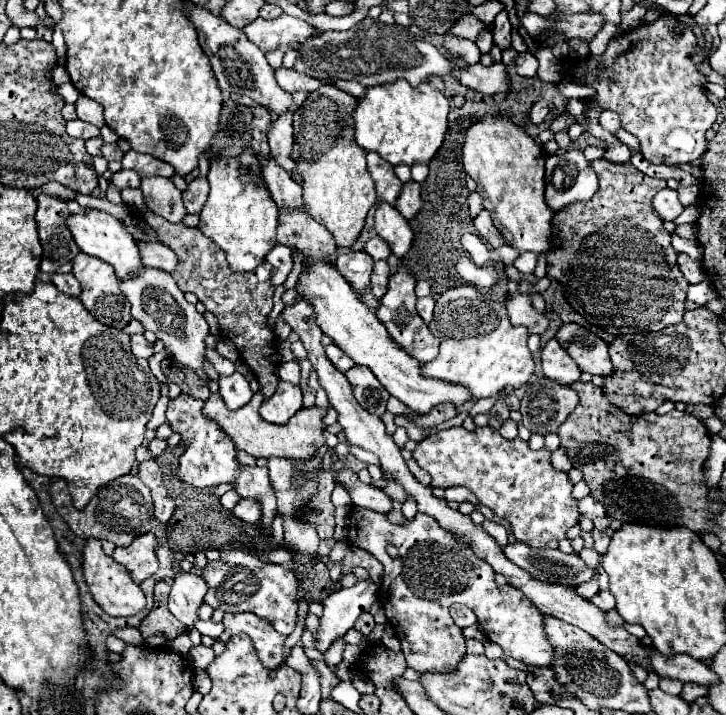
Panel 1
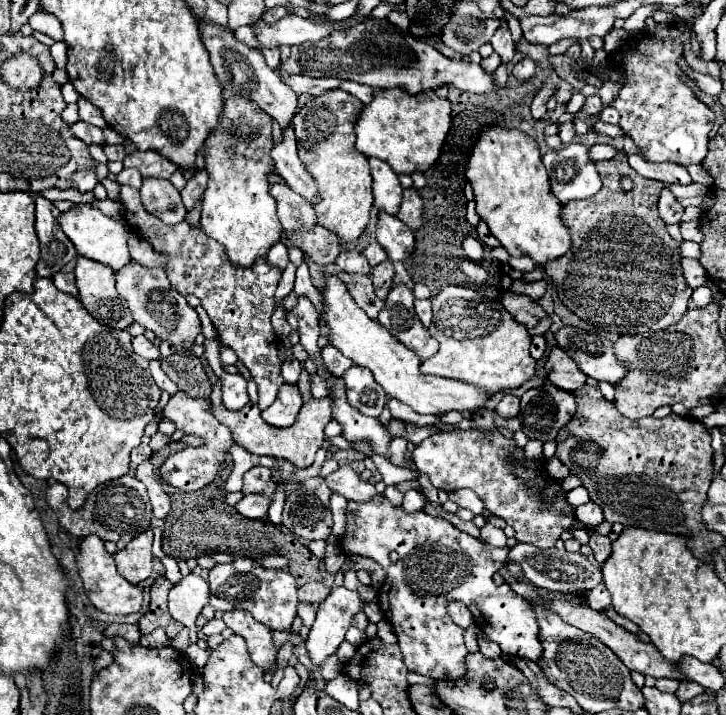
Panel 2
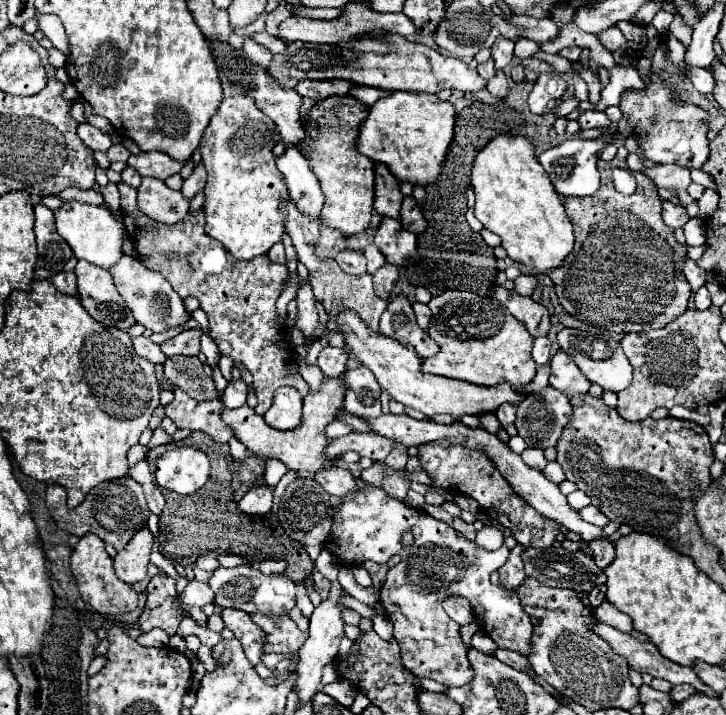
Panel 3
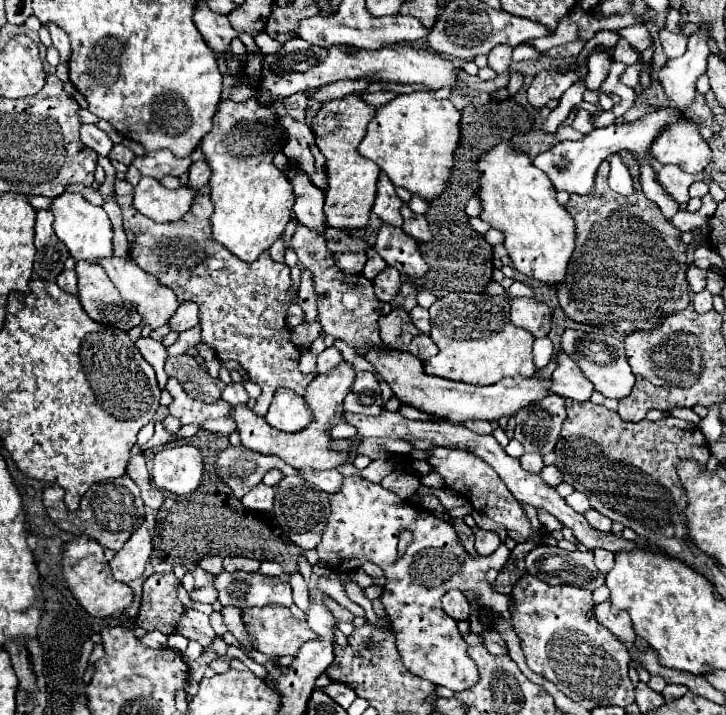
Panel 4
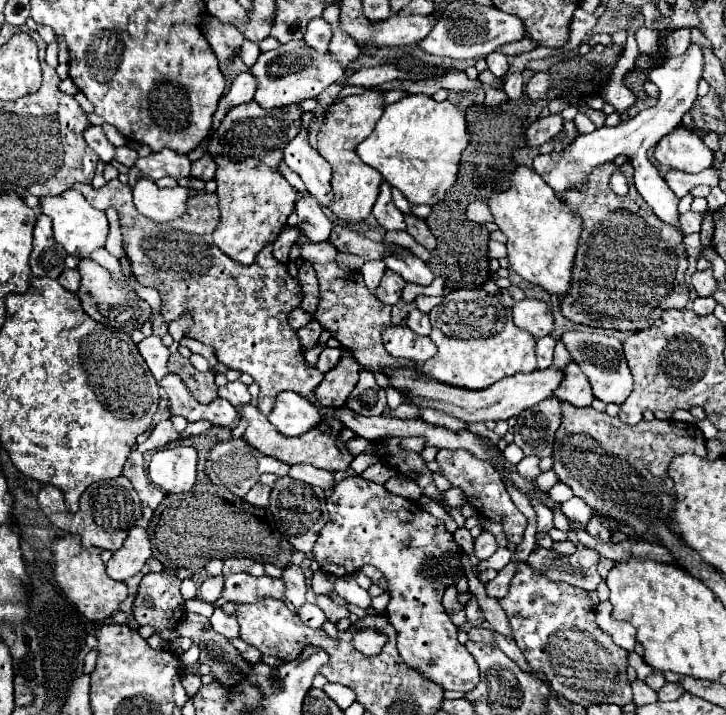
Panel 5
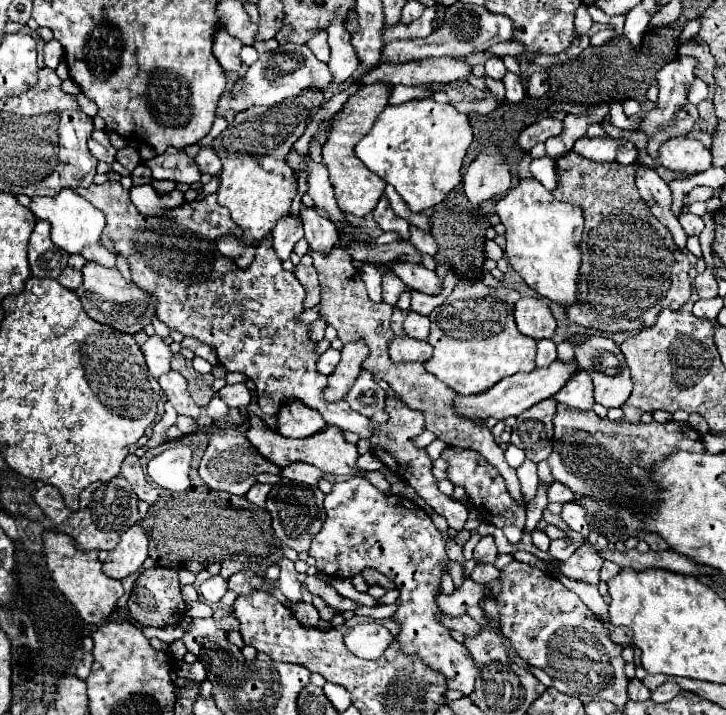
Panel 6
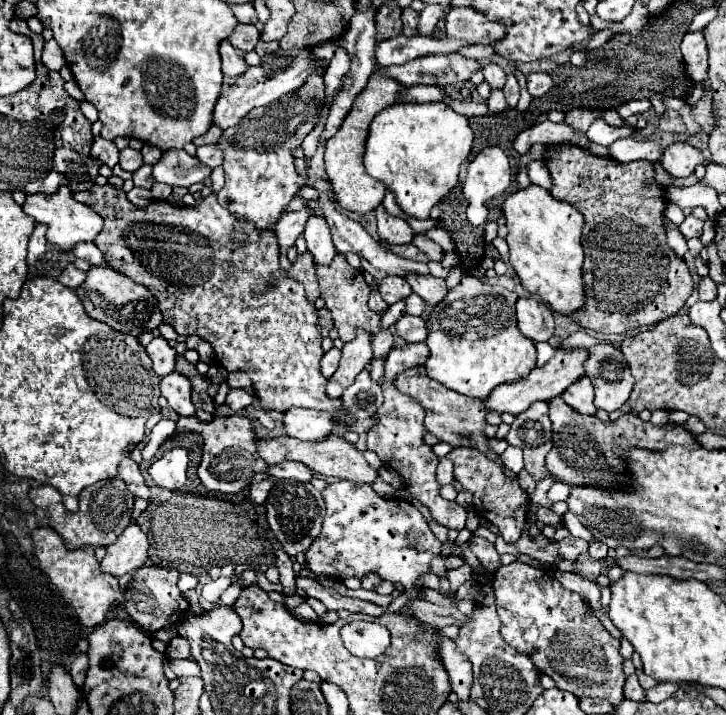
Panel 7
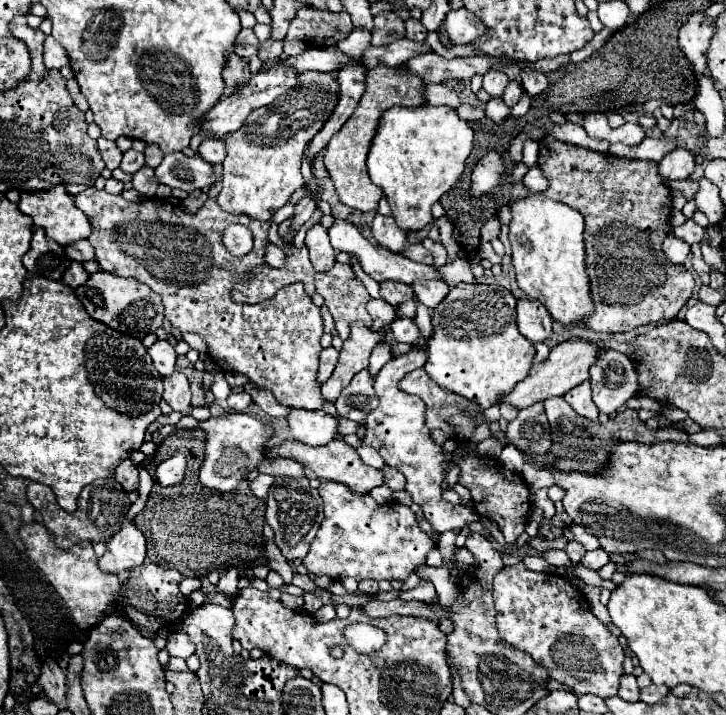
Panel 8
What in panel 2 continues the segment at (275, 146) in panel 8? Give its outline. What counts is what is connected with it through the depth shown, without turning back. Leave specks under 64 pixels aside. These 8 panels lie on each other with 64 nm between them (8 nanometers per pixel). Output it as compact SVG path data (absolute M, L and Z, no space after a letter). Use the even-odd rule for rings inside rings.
M230 98L224 102L224 112L218 126L208 136L206 144L206 172L208 188L202 200L200 228L206 236L218 240L238 268L250 268L256 258L266 256L280 240L282 224L276 216L276 200L270 196L266 174L272 172L272 124L270 116L256 104L244 98ZM228 126L238 126L240 138L226 132ZM234 146L234 150L230 150Z

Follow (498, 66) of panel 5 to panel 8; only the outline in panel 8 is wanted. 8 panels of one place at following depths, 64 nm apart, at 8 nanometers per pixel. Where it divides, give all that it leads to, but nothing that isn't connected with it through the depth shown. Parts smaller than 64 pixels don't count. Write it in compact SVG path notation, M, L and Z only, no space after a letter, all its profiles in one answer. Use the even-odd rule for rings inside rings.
M492 70L492 72L486 72L486 74L484 74L484 84L482 84L482 88L484 88L490 96L498 98L498 96L502 96L506 84L508 84L508 76L506 76L504 72L500 72L500 70Z

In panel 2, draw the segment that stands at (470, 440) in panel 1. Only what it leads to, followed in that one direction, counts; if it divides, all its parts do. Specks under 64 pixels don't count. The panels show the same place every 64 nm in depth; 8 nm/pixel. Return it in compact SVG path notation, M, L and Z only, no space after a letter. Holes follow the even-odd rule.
M452 428L436 432L414 448L412 460L418 470L428 474L432 484L440 490L450 492L458 488L472 488L492 514L504 518L516 530L514 538L518 542L554 546L560 538L560 530L572 528L576 520L574 508L568 506L566 492L562 490L562 480L548 476L546 460L526 458L524 448L520 448L514 438L500 434L500 430ZM518 466L536 472L536 476L544 480L544 486L530 486L528 480L520 480L520 476L514 474Z

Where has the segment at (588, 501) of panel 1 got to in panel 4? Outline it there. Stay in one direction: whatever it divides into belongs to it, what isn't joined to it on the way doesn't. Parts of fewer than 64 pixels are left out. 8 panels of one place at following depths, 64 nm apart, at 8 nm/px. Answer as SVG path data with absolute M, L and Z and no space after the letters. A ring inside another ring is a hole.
M590 508L590 512L584 514L586 520L596 528L596 530L602 530L602 532L610 532L610 526L612 526L612 520L608 520L606 516L600 516L594 508Z

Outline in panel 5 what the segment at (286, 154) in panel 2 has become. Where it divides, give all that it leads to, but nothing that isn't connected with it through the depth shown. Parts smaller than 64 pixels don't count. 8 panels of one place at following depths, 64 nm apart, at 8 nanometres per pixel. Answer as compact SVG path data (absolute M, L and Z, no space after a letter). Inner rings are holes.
M308 192L300 194L296 202L296 214L298 214L298 226L300 230L312 240L312 242L326 242L334 224L328 220L328 216L322 212L320 204L316 204L314 196L308 196Z

